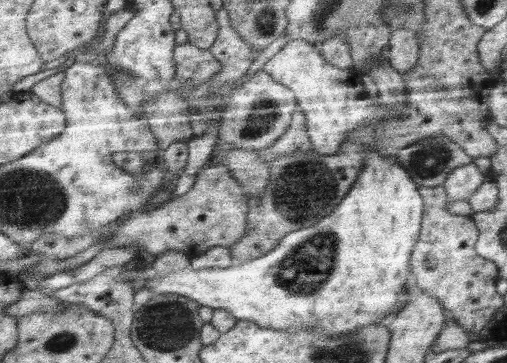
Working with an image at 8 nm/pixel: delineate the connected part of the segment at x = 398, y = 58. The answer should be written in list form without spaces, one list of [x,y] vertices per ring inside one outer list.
[[[408,28],[394,30],[388,41],[389,49],[385,53],[390,57],[390,64],[402,75],[405,75],[419,57],[419,43],[417,35]]]

